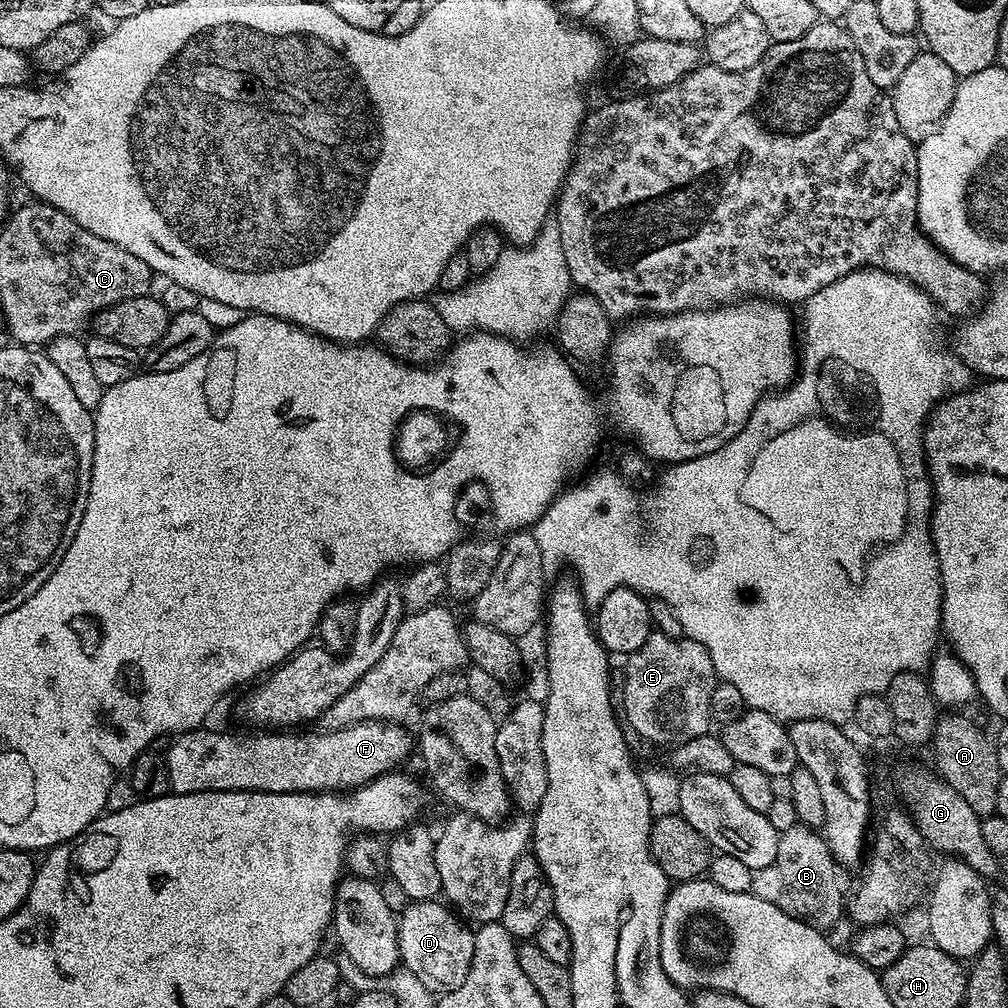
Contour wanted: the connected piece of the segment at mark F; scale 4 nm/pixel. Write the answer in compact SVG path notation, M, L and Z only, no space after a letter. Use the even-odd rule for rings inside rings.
M367 720L366 722L362 722L361 724L355 724L354 726L350 726L349 728L333 728L331 730L320 730L320 733L316 732L308 732L312 730L292 730L292 731L284 731L284 730L264 730L261 731L259 734L252 734L256 736L239 736L236 732L211 732L208 729L208 726L201 726L199 728L193 728L191 732L181 732L179 735L175 737L171 741L173 742L172 745L169 746L168 752L166 751L166 755L164 756L164 761L166 762L166 770L168 771L168 787L171 789L173 793L177 796L181 796L182 794L190 794L191 792L338 792L338 793L345 793L353 788L361 788L363 784L369 784L372 780L377 780L380 776L386 776L389 772L399 769L401 767L400 763L403 762L404 759L407 758L408 755L413 755L414 752L414 736L407 732L406 729L400 728L404 727L401 726L399 723L396 722L389 722L387 720Z

